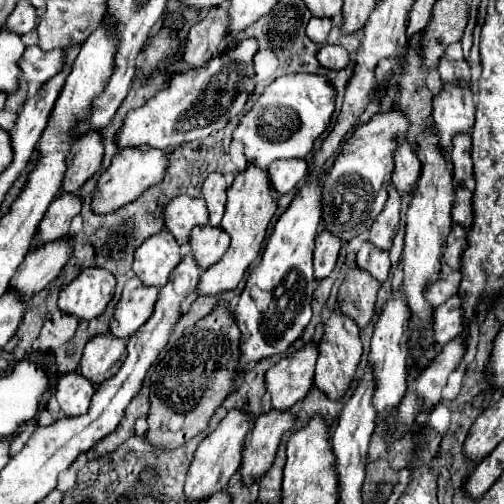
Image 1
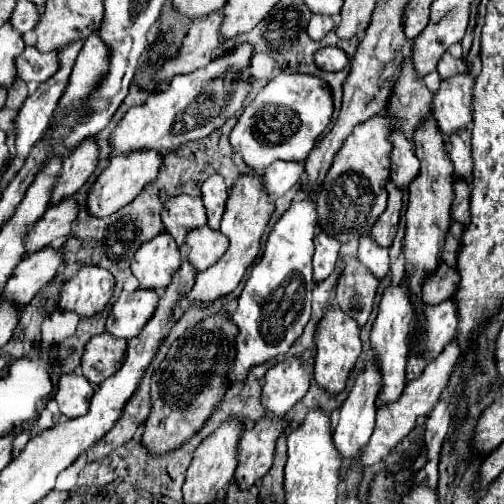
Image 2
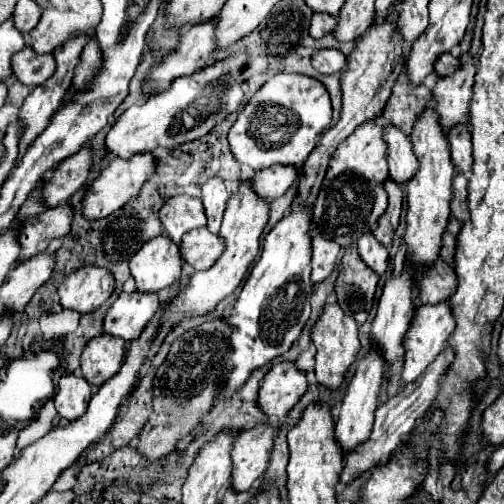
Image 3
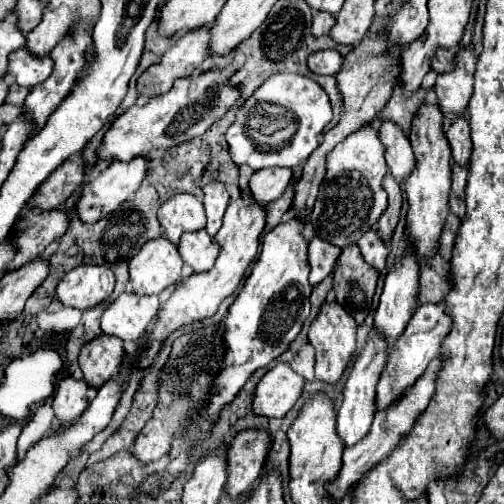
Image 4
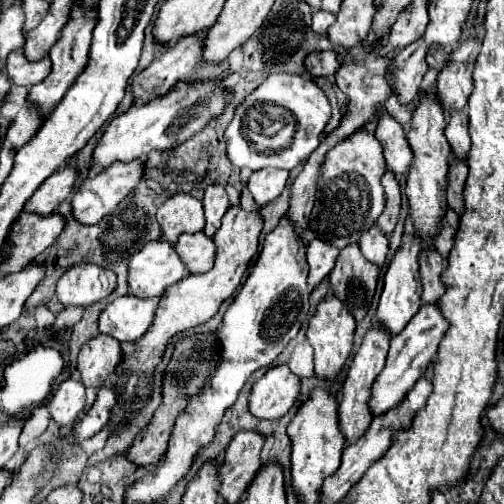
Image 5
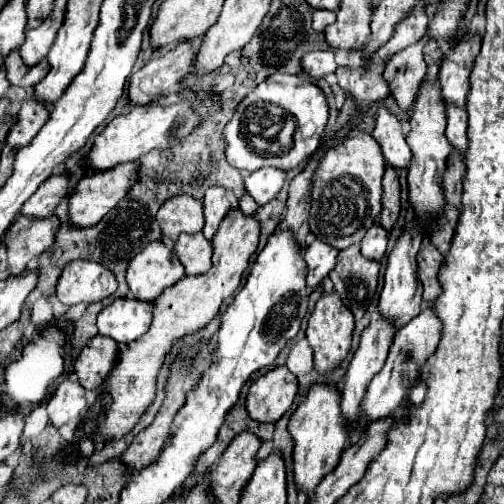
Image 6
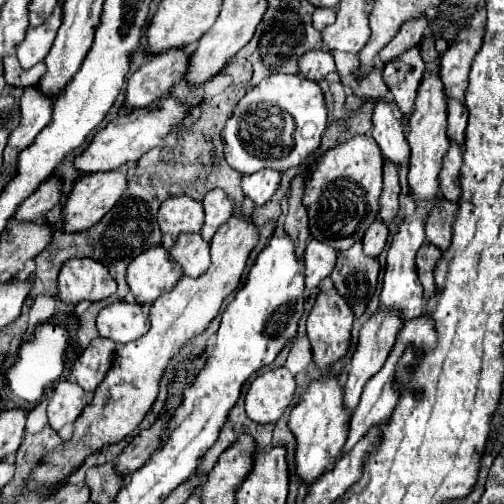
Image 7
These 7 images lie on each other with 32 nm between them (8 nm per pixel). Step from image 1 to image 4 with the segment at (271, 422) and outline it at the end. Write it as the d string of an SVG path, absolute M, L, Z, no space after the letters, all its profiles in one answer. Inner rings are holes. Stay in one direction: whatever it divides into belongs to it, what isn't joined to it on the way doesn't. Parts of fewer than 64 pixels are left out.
M244 430L234 436L228 446L228 484L224 492L236 500L246 494L266 464L266 448L270 434L266 430Z

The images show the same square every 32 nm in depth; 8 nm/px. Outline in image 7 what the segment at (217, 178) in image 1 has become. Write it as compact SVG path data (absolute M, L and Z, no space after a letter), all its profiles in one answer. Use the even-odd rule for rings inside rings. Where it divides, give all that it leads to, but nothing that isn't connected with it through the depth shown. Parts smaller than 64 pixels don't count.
M218 188L216 190L210 190L206 194L206 198L202 200L202 204L204 204L206 220L204 220L204 226L202 226L200 234L202 234L202 238L206 242L210 242L212 236L214 236L214 232L218 230L218 226L226 224L228 218L234 214L234 206L226 198L226 194L222 190L218 190Z

